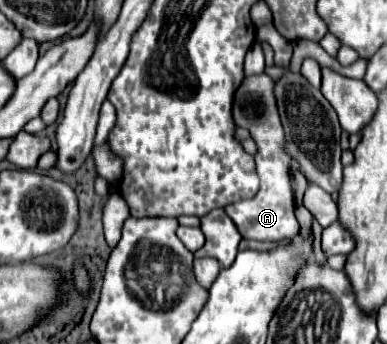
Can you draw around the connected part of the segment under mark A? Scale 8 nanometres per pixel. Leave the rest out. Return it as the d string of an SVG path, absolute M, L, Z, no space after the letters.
M266 73L246 77L234 95L234 109L232 109L236 125L246 127L258 145L256 171L260 177L260 191L252 199L228 205L226 213L234 221L234 225L238 227L238 231L244 239L256 239L256 241L294 239L300 231L300 225L294 217L294 197L292 197L290 177L288 177L290 155L282 147L284 145L284 129L280 125L272 89L274 89L274 81Z

